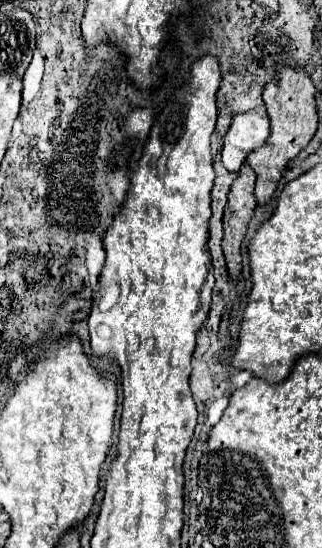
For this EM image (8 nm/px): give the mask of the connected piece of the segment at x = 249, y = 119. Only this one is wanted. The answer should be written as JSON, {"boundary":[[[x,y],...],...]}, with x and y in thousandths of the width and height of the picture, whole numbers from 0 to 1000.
{"boundary":[[[789,201],[733,208],[714,226],[714,237],[696,248],[689,299],[702,303],[702,310],[739,314],[770,277],[783,277],[795,266],[814,266],[832,248],[839,223],[826,208]]]}

